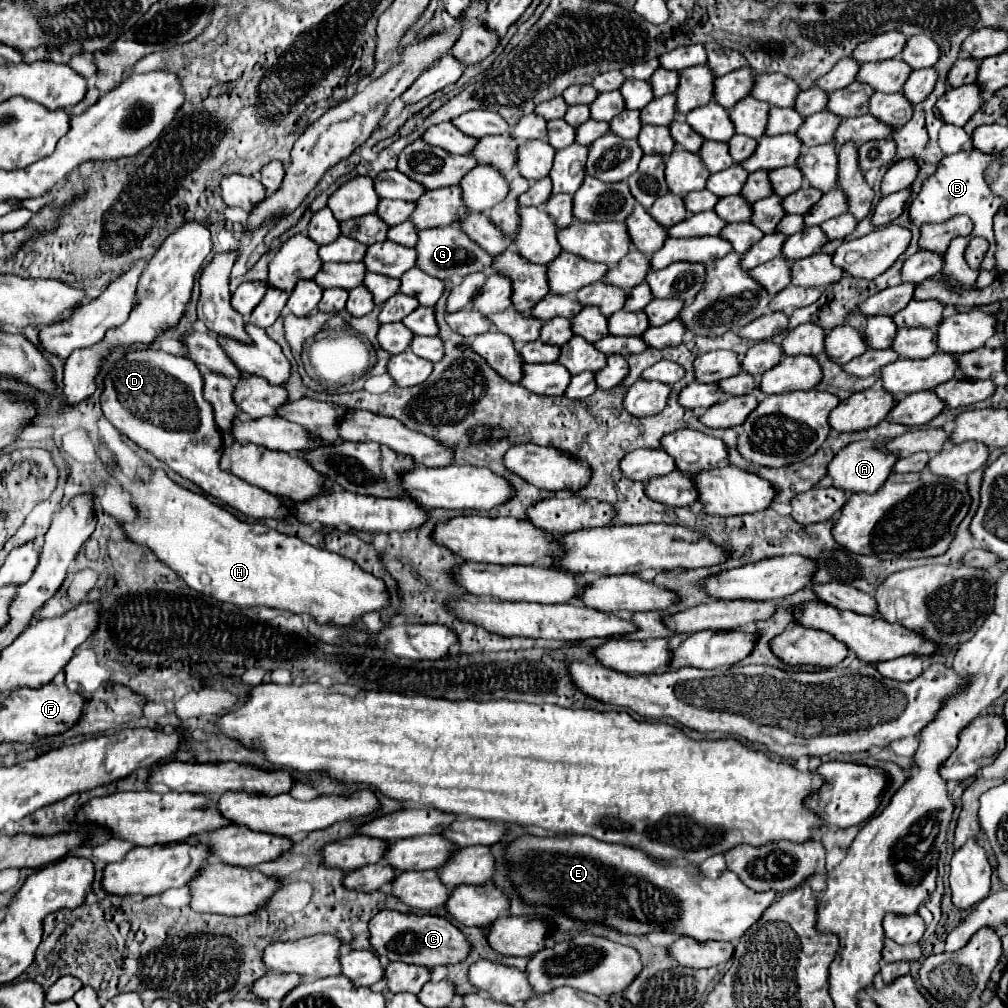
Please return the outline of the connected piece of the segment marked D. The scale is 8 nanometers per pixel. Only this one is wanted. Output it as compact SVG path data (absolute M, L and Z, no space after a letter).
M128 349L120 359L112 363L112 369L104 377L104 389L100 395L104 417L122 431L128 439L144 447L146 451L154 453L160 461L164 461L174 473L182 475L184 479L196 483L208 495L220 499L224 505L242 511L248 517L256 519L284 519L284 509L280 509L280 499L232 477L232 473L224 473L220 469L220 449L222 449L222 433L214 421L212 405L202 397L202 375L196 363L188 357L178 357L164 353L160 349Z

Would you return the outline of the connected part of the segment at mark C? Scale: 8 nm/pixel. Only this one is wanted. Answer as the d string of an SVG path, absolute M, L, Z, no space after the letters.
M382 909L370 921L370 945L388 961L402 961L422 967L436 967L436 965L454 965L456 961L466 959L468 955L468 941L460 929L456 929L446 917L430 915L430 913L400 913Z

